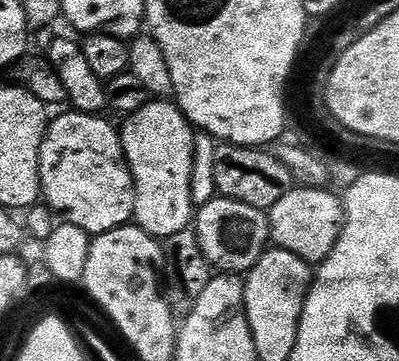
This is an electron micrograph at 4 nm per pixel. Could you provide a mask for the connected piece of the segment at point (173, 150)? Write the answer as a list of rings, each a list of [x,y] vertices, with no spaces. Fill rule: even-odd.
[[[164,98],[149,99],[142,110],[127,117],[119,129],[124,156],[128,159],[128,168],[132,172],[132,181],[136,183],[136,201],[134,202],[135,227],[146,230],[146,234],[164,242],[179,232],[187,232],[194,224],[194,205],[190,194],[192,181],[192,163],[197,133],[179,107]]]

